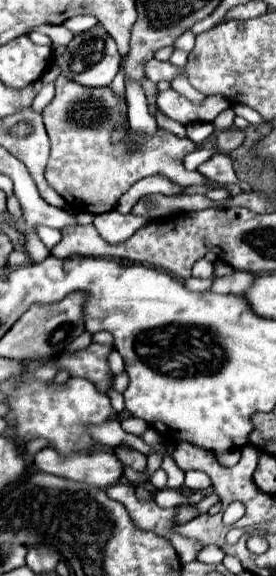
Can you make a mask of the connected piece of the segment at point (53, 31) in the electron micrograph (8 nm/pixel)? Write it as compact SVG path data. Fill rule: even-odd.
M42 25L35 30L48 35L52 42L58 45L67 46L73 39L74 35L63 25Z

